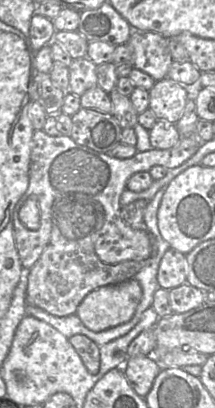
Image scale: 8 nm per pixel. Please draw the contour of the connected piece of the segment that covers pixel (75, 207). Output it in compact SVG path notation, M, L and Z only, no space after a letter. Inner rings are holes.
M56 200L53 204L50 240L28 275L27 304L55 316L76 314L79 304L88 293L105 285L132 279L138 271L150 265L157 255L157 242L144 222L144 211L149 201L137 200L122 207L121 217L131 228L147 234L151 242L150 256L142 261L124 261L118 264L106 264L95 253L95 241L104 224L102 205L97 201L68 201Z

